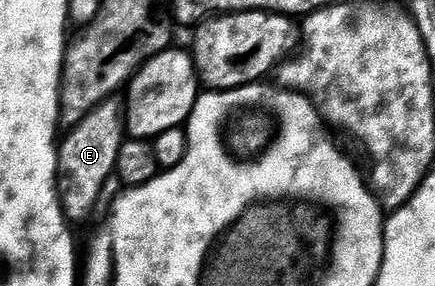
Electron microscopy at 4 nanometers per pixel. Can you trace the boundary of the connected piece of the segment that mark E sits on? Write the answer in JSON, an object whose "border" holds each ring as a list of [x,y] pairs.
{"border":[[[113,95],[94,107],[86,116],[67,130],[68,138],[59,142],[58,188],[60,205],[69,222],[84,221],[96,209],[108,180],[113,180],[118,163],[118,151],[126,140],[126,105]]]}

